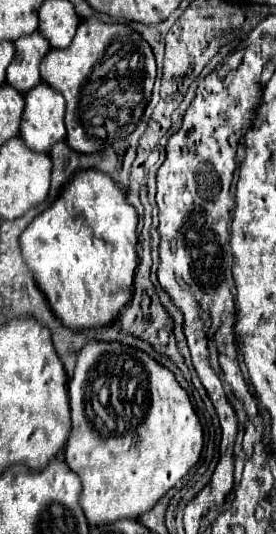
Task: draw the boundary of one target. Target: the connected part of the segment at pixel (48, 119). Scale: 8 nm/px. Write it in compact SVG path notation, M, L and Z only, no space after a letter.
M39 83L25 93L25 109L21 117L19 137L39 153L49 149L65 137L65 99L47 83Z

